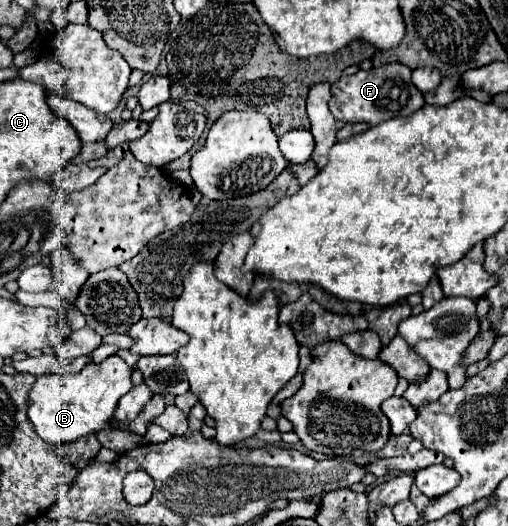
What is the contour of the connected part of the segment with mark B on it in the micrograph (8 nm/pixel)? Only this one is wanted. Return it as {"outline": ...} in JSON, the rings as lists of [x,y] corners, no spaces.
{"outline":[[[109,356],[101,364],[87,364],[79,374],[43,374],[29,394],[29,420],[35,432],[53,444],[65,444],[79,440],[81,436],[95,434],[109,428],[109,420],[117,408],[117,402],[133,388],[131,368],[123,358]]]}

